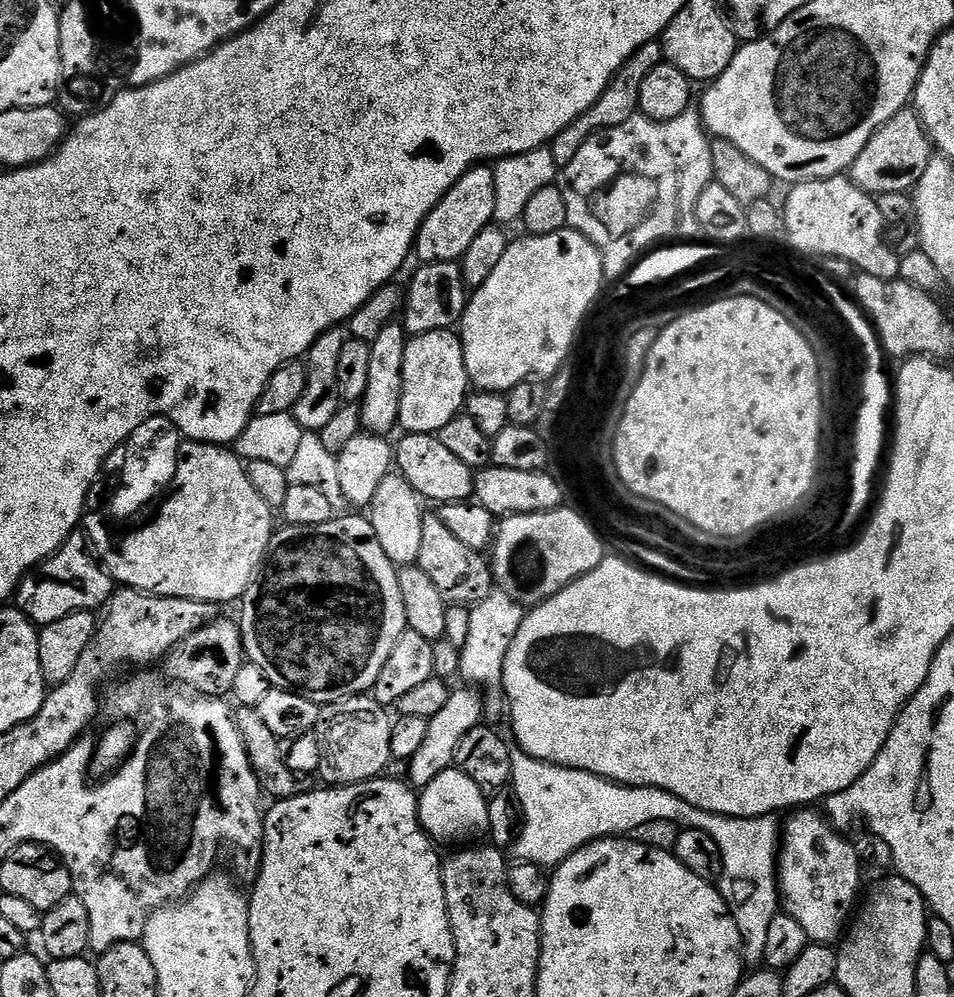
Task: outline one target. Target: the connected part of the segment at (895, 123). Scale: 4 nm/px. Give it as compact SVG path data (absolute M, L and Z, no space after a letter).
M911 107L903 108L890 122L886 122L866 142L862 154L850 169L852 179L864 192L879 198L886 194L911 193L926 174L926 166L934 159L934 145L920 116Z

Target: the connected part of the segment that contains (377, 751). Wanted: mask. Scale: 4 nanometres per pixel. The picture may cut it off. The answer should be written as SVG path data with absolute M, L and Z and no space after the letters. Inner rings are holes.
M371 695L348 696L345 700L336 700L321 707L320 717L314 729L318 738L318 747L322 749L322 762L318 773L319 779L328 786L341 784L361 784L364 780L375 780L387 764L393 763L390 754L390 730L393 717L388 716L389 709L379 704Z

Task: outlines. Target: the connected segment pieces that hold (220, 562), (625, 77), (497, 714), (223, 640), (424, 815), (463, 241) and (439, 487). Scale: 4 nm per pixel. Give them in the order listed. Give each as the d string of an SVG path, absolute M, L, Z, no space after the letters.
M190 440L180 445L180 457L177 460L177 472L170 485L170 491L159 501L160 509L156 512L153 520L148 520L145 524L136 524L133 528L123 528L125 526L119 519L111 515L103 516L100 512L89 511L82 521L83 531L86 533L91 547L101 564L104 565L109 576L117 585L125 588L137 588L140 592L148 592L151 596L169 596L170 598L190 598L191 600L201 600L207 604L223 606L233 600L239 601L244 593L248 591L253 580L256 579L260 565L264 562L264 555L268 553L268 543L272 541L274 527L272 528L272 516L274 510L258 495L258 490L250 486L250 478L245 461L236 455L235 451L219 444L200 444L197 440Z
M656 42L642 46L633 54L618 70L618 74L614 74L610 86L606 86L602 98L598 98L598 102L594 102L594 106L590 106L590 110L586 110L586 114L582 114L574 122L570 122L570 126L566 126L566 130L562 130L562 134L558 134L551 140L550 147L557 165L568 164L570 158L574 158L574 154L578 154L578 150L582 150L582 146L595 132L600 132L603 128L610 126L618 126L637 115L642 94L642 82L646 82L646 74L650 74L650 70L658 67L663 60L664 49Z
M494 588L482 602L471 607L469 637L460 651L459 677L467 685L479 688L484 701L484 720L490 724L498 724L506 716L506 697L504 694L504 664L509 652L510 642L518 627L524 620L523 605L510 598L502 589Z
M223 618L210 621L206 626L194 630L194 634L182 638L182 642L178 642L168 653L166 663L172 667L174 675L181 676L188 683L185 685L199 690L205 696L227 697L234 686L234 677L246 663L239 623L235 619Z
M456 767L438 774L433 782L421 789L417 804L419 820L424 831L435 843L458 842L462 844L474 836L481 836L489 826L488 796L469 775Z
M488 166L470 168L463 178L430 210L416 235L414 256L420 264L458 262L470 250L470 242L494 220L494 174Z
M414 434L401 435L400 441L394 444L394 464L401 476L414 486L414 490L425 501L436 500L437 505L453 504L459 500L471 501L476 490L474 469L466 466L452 453L442 446L439 435Z

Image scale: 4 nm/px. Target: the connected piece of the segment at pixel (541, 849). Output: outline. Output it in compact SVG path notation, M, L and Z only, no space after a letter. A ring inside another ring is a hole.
M517 747L511 749L511 754L512 780L524 811L524 825L514 845L516 860L534 862L552 870L593 840L606 836L620 838L645 822L659 819L684 828L701 828L718 842L722 854L718 887L738 926L745 965L756 966L763 961L770 921L782 908L778 879L782 832L772 816L715 816L690 806L690 802L682 802L682 798L661 788L630 788L627 784L615 784L613 780L603 780L589 772L536 760Z

